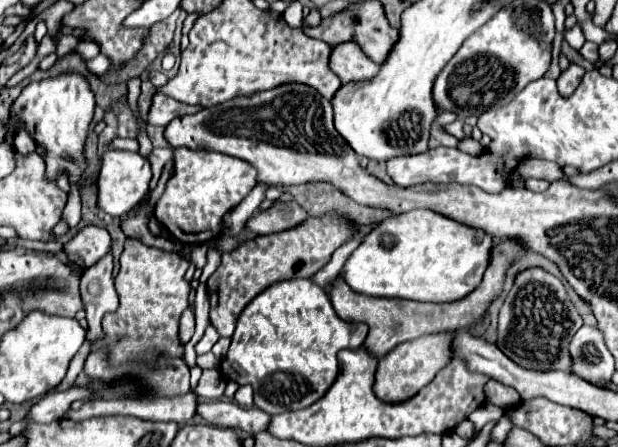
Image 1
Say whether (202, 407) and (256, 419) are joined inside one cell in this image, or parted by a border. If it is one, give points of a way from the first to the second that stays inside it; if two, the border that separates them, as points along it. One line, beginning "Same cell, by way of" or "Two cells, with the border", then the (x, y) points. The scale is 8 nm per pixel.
Same cell, by way of (211, 416), (231, 416)

